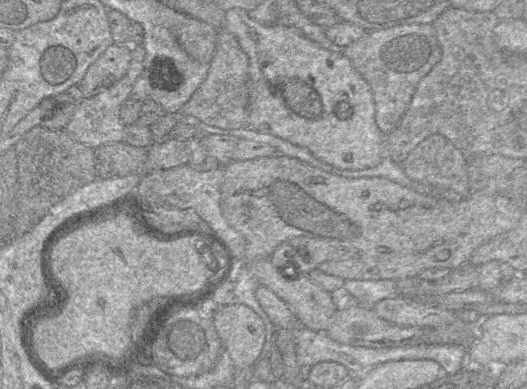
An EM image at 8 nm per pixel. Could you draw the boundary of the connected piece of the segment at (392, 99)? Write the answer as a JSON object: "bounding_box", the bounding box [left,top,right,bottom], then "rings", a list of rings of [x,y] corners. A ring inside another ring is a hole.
{"bounding_box":[342,24,442,134],"rings":[[[404,24],[368,31],[342,52],[370,85],[375,120],[381,133],[390,134],[407,111],[419,81],[441,60],[442,50],[432,24]]]}

